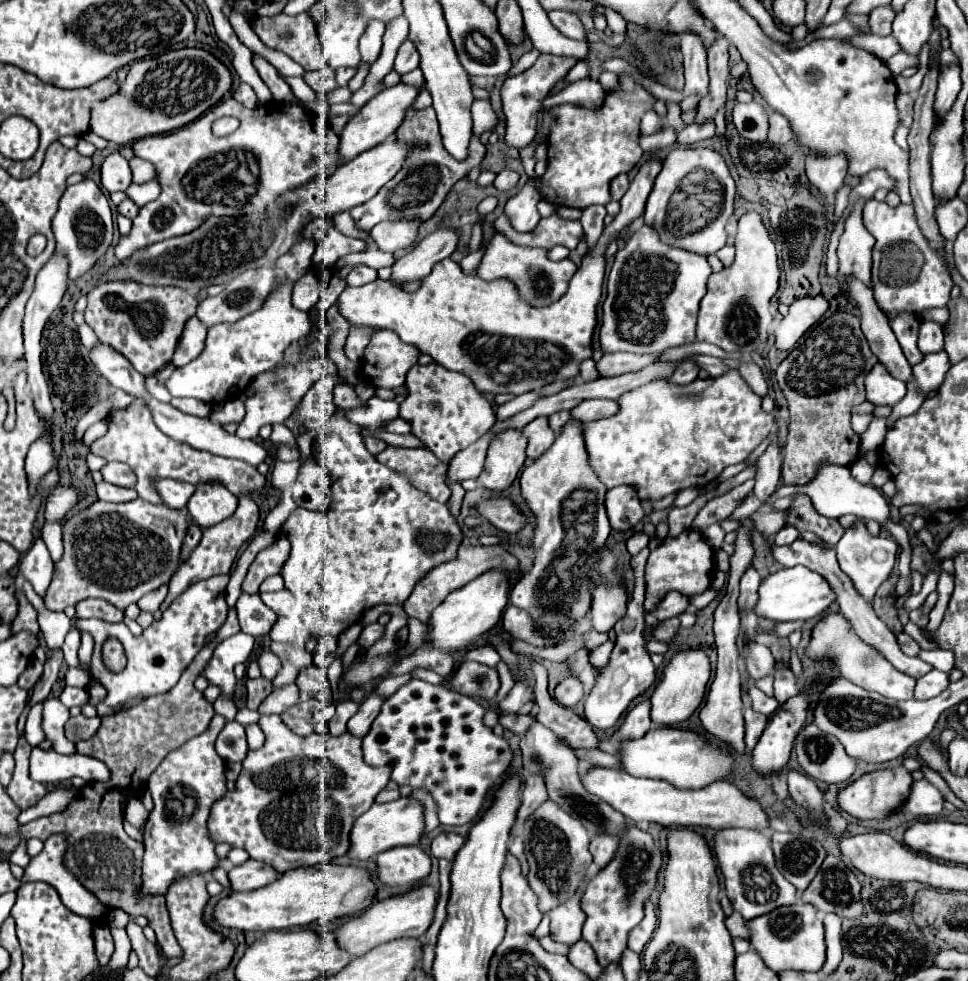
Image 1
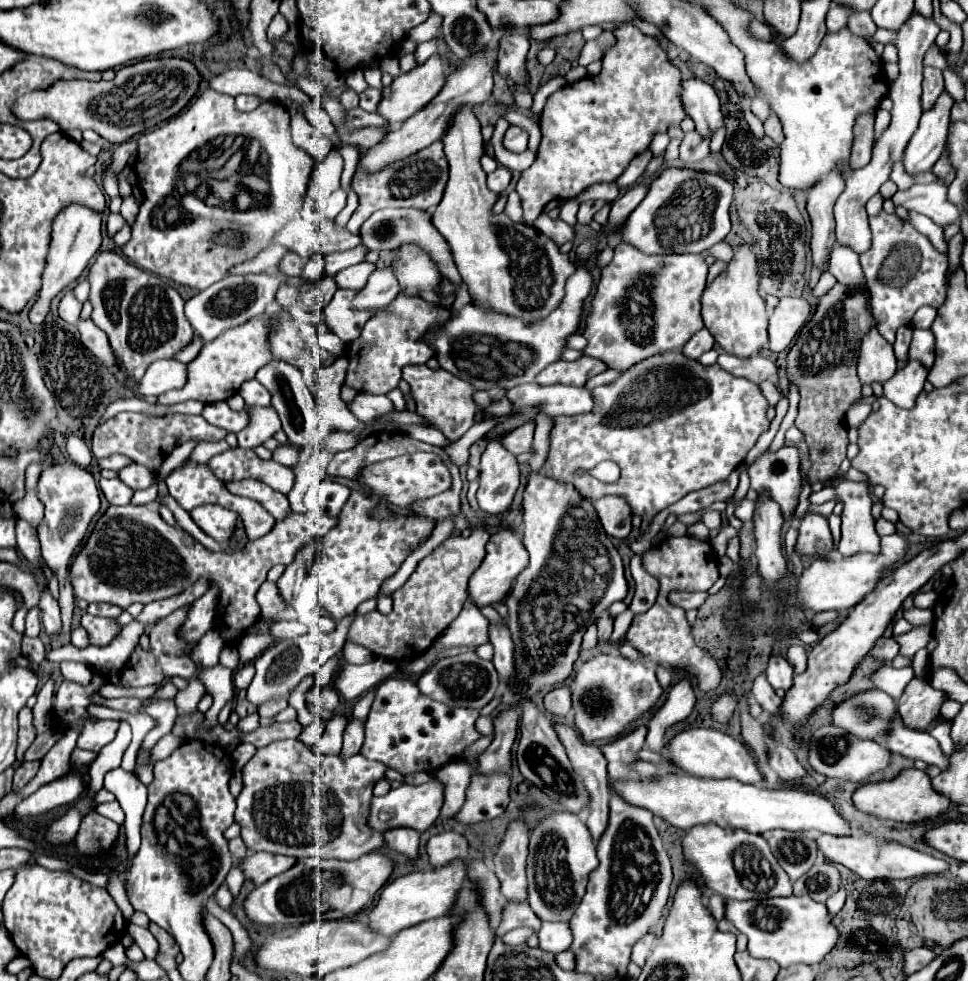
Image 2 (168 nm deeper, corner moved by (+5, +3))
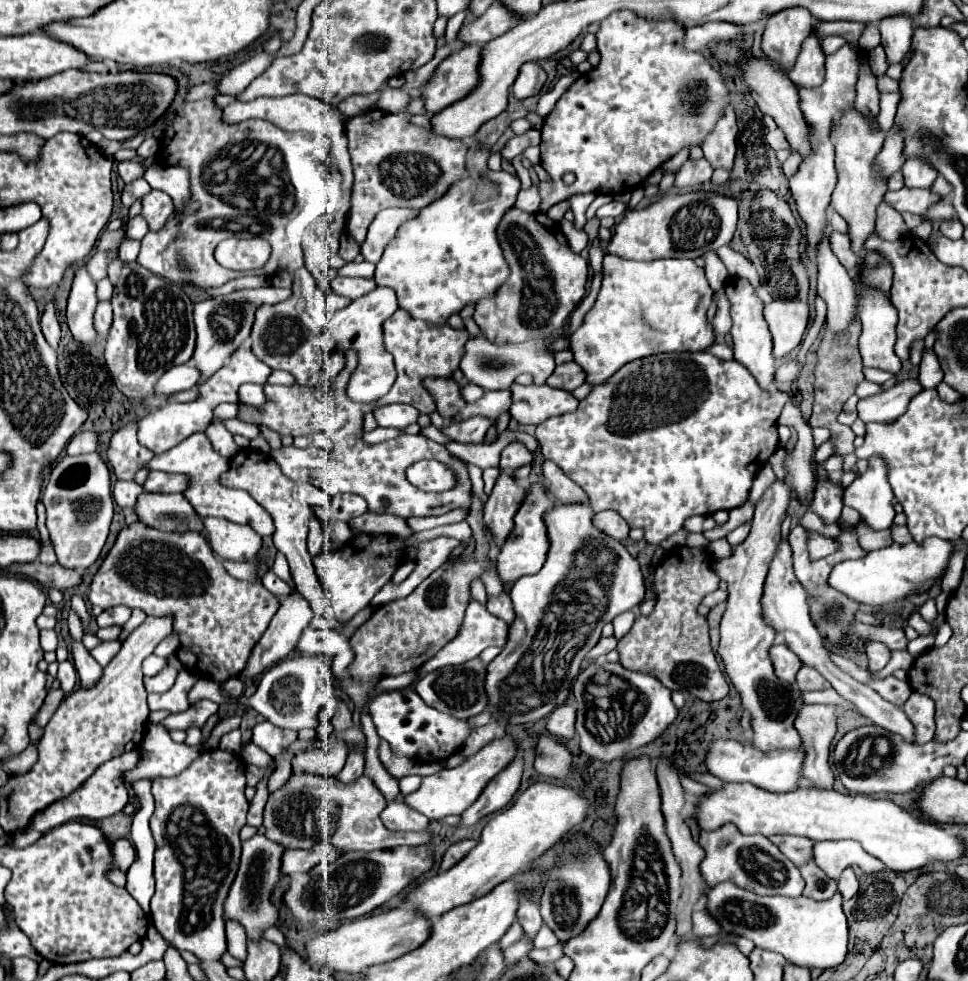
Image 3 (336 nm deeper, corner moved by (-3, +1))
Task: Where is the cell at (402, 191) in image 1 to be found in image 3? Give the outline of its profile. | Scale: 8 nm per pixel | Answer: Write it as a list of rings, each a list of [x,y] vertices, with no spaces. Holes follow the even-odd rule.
[[[369,110],[359,116],[345,120],[345,134],[349,140],[349,154],[353,164],[353,200],[347,220],[347,230],[351,236],[361,244],[367,236],[367,228],[373,222],[375,214],[385,208],[413,208],[421,210],[423,206],[429,206],[435,198],[445,196],[445,192],[463,178],[465,174],[465,154],[467,146],[461,140],[449,140],[443,136],[429,136],[431,132],[419,126],[411,126],[405,122],[407,114],[389,114],[383,110]]]

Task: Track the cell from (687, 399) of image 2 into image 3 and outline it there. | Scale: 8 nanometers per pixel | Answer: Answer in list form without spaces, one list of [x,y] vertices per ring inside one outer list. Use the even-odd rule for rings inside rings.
[[[671,352],[671,354],[653,354],[647,358],[639,358],[635,362],[625,364],[621,370],[617,370],[607,382],[593,386],[591,394],[581,400],[579,408],[573,414],[563,414],[563,416],[555,416],[549,418],[545,422],[541,422],[537,426],[537,440],[541,446],[541,454],[547,460],[553,460],[575,484],[579,484],[587,498],[589,504],[595,512],[601,510],[617,510],[631,528],[643,528],[645,530],[645,540],[653,546],[659,546],[665,538],[669,538],[671,534],[675,534],[677,530],[683,528],[683,522],[689,516],[695,514],[713,514],[717,510],[733,510],[741,504],[745,504],[749,490],[751,490],[751,482],[755,478],[755,474],[767,464],[769,456],[777,450],[779,444],[779,436],[777,436],[777,418],[781,414],[783,404],[789,400],[789,396],[781,390],[763,390],[757,382],[755,376],[751,376],[751,372],[747,368],[743,368],[743,364],[739,364],[737,360],[719,360],[715,356],[711,356],[709,352]]]

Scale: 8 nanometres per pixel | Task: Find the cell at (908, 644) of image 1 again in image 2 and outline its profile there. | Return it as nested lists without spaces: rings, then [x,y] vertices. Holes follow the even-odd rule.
[[[881,636],[871,650],[871,656],[881,662],[891,662],[897,654],[899,654],[899,644],[889,636]]]

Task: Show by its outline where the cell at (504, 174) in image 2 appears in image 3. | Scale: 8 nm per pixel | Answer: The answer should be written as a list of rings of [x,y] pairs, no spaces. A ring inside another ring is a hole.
[[[505,170],[491,172],[491,180],[497,184],[497,194],[491,200],[475,202],[467,182],[463,180],[455,184],[445,196],[435,200],[431,206],[419,210],[413,220],[405,222],[399,228],[397,236],[385,248],[383,258],[379,260],[375,270],[375,282],[379,286],[393,288],[399,298],[399,306],[405,308],[415,318],[443,324],[453,312],[459,312],[467,302],[477,302],[479,298],[495,296],[495,290],[507,280],[509,268],[499,248],[495,230],[501,216],[515,204],[521,182],[515,174],[509,174]]]

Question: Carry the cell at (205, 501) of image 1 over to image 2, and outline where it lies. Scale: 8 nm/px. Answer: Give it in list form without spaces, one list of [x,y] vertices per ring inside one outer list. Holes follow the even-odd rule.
[[[207,504],[203,508],[195,508],[191,512],[191,518],[195,520],[195,524],[199,524],[199,528],[205,534],[215,538],[219,544],[227,544],[235,536],[237,516],[231,510],[215,508],[213,504]]]

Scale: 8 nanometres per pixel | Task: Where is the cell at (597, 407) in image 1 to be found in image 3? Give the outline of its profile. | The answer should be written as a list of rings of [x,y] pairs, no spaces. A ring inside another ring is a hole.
[[[511,386],[513,404],[511,404],[511,418],[519,424],[541,424],[547,418],[561,416],[567,412],[575,412],[579,400],[565,390],[543,386]]]

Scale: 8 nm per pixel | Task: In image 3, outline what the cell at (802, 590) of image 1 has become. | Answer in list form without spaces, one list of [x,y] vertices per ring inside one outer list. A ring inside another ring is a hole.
[[[927,538],[921,544],[909,542],[909,544],[891,544],[881,550],[873,550],[867,556],[859,560],[845,560],[835,564],[831,570],[827,584],[833,590],[839,590],[847,594],[847,598],[867,606],[875,608],[881,604],[889,604],[895,600],[905,598],[911,592],[921,592],[929,590],[931,584],[939,574],[945,572],[949,556],[951,556],[951,542],[941,540],[941,538]]]

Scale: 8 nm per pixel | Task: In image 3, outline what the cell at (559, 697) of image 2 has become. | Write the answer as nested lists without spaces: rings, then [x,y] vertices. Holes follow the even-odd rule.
[[[569,704],[557,706],[549,716],[547,730],[559,738],[573,738],[575,736],[575,708]]]

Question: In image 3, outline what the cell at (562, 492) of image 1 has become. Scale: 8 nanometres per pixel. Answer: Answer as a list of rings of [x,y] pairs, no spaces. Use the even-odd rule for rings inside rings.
[[[553,504],[553,508],[549,508],[543,516],[551,542],[547,560],[537,574],[519,578],[511,588],[515,620],[509,630],[509,642],[503,652],[487,666],[485,680],[485,690],[489,696],[487,710],[503,726],[537,722],[561,706],[569,696],[573,680],[581,672],[583,658],[599,642],[601,628],[617,614],[639,606],[645,596],[639,562],[619,540],[595,530],[593,514],[595,512],[589,504]]]

